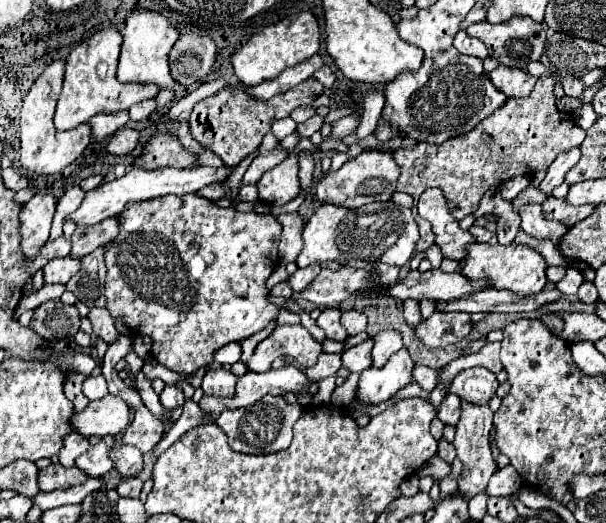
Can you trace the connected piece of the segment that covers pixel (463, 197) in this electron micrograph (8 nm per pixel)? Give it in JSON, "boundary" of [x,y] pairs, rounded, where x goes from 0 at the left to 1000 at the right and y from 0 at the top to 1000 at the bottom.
{"boundary":[[[893,145],[870,187],[840,187],[833,203],[804,222],[777,252],[731,275],[688,272],[652,287],[649,302],[662,321],[655,363],[678,371],[688,386],[705,359],[728,359],[748,417],[764,421],[787,402],[794,375],[807,359],[820,359],[856,333],[883,337],[883,329],[899,325],[913,298],[959,279],[965,268],[965,249],[949,237],[946,222],[919,210],[913,168],[913,145]]]}

